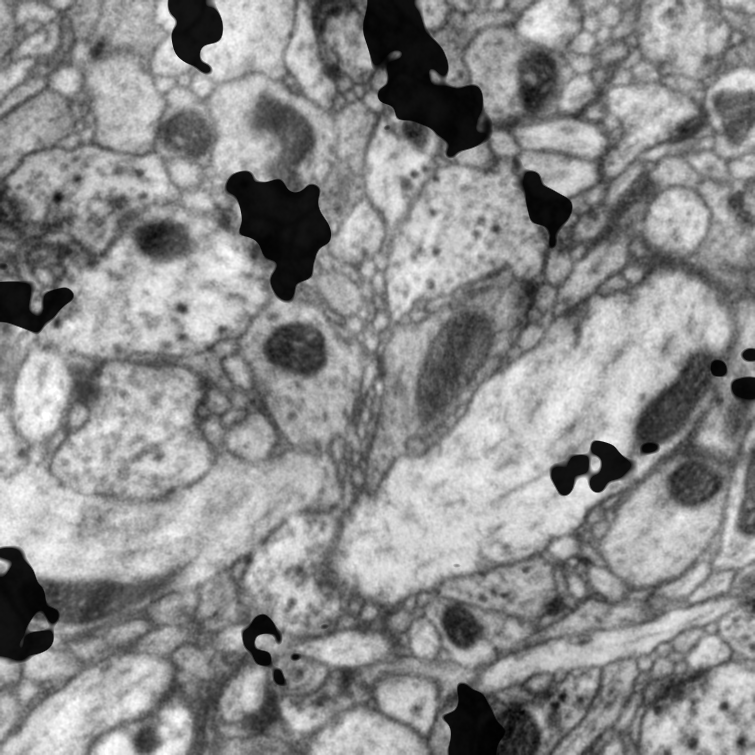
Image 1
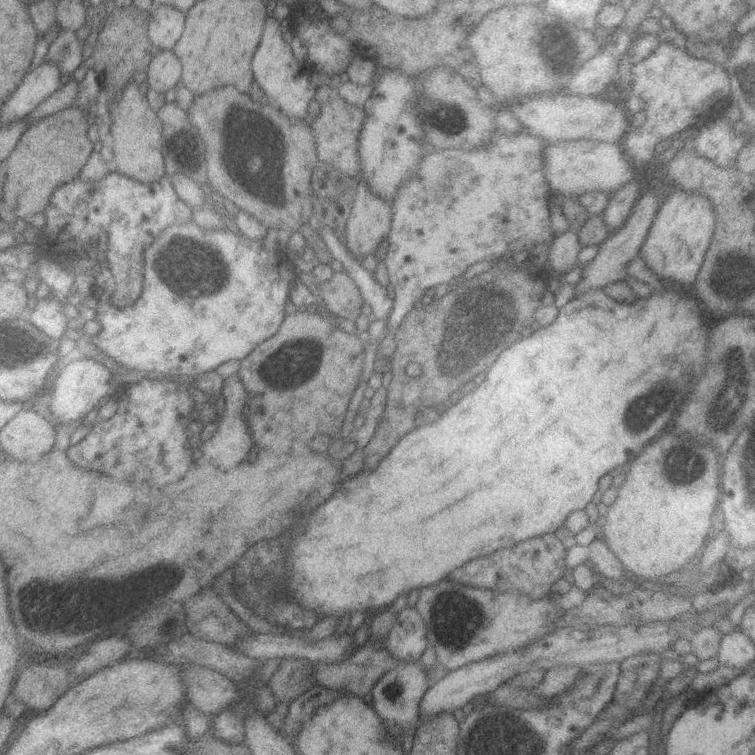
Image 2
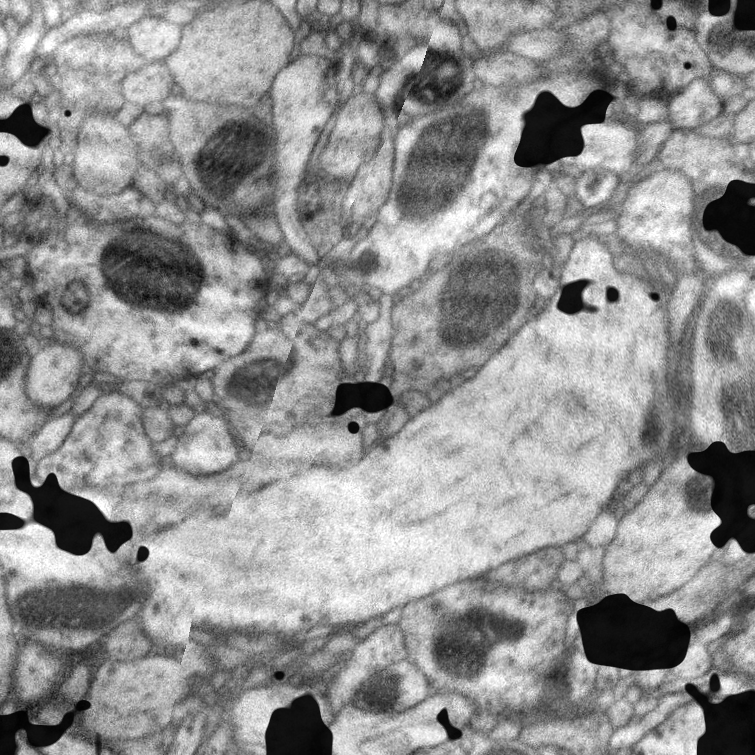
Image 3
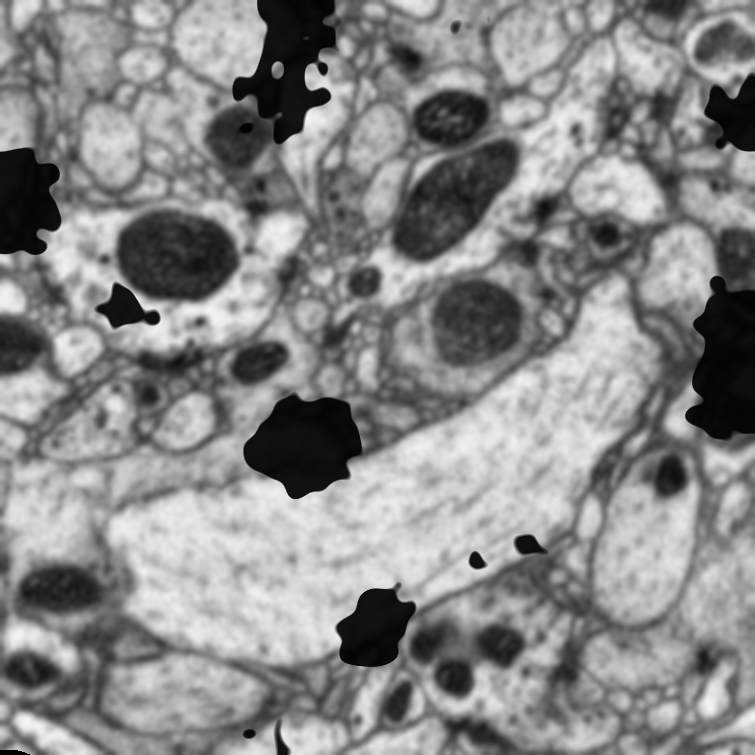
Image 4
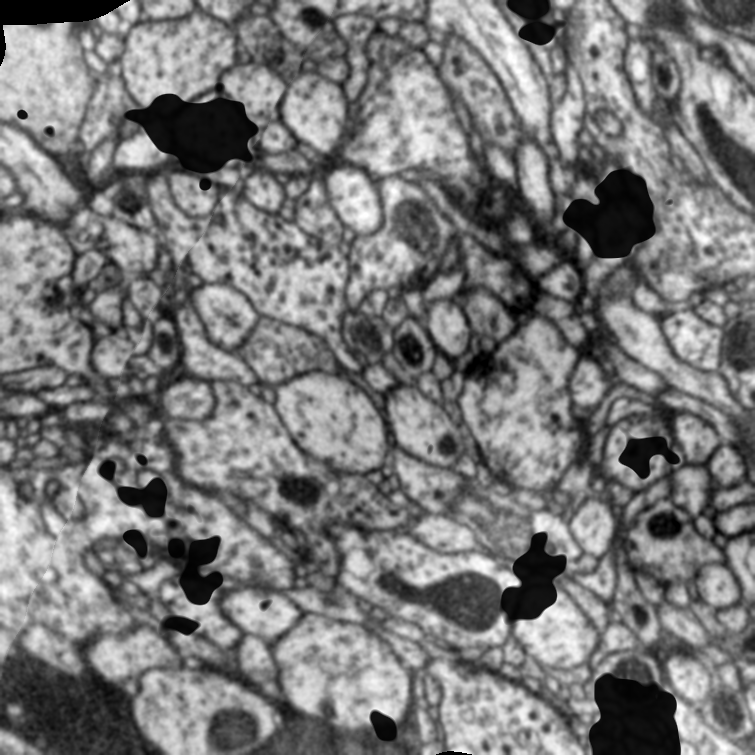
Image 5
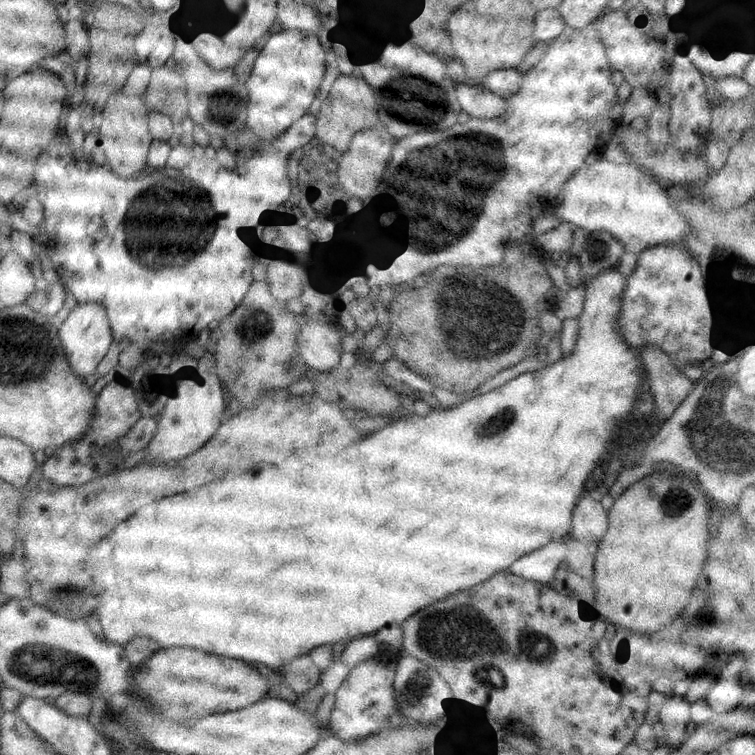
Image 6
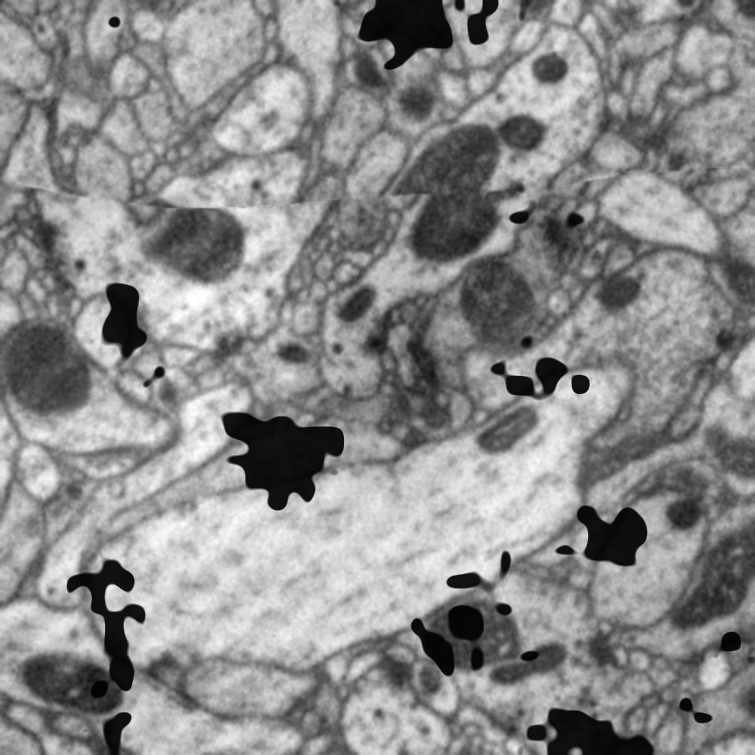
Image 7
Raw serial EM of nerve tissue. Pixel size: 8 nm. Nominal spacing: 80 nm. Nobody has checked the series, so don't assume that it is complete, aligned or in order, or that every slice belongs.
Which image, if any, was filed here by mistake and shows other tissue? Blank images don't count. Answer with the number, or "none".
5

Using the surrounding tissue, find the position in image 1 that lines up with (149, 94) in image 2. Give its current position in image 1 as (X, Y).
(150, 78)

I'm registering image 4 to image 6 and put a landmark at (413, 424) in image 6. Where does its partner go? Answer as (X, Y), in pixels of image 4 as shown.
(431, 431)

